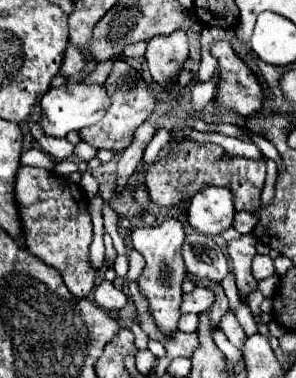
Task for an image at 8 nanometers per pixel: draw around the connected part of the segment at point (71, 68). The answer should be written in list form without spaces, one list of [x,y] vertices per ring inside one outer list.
[[[69,45],[67,47],[67,53],[65,53],[65,59],[63,59],[63,67],[61,67],[61,75],[67,75],[67,77],[73,77],[75,73],[79,73],[89,61],[79,55],[79,51],[75,49],[75,45]]]

